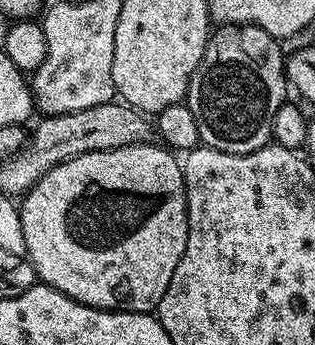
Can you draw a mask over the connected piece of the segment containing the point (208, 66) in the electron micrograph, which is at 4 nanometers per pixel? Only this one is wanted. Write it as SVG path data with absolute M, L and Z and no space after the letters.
M221 24L218 29L210 35L203 58L191 78L187 103L191 114L195 114L195 126L199 126L199 138L204 147L242 156L270 143L275 110L287 100L287 56L277 45L280 44L278 37L254 24Z

